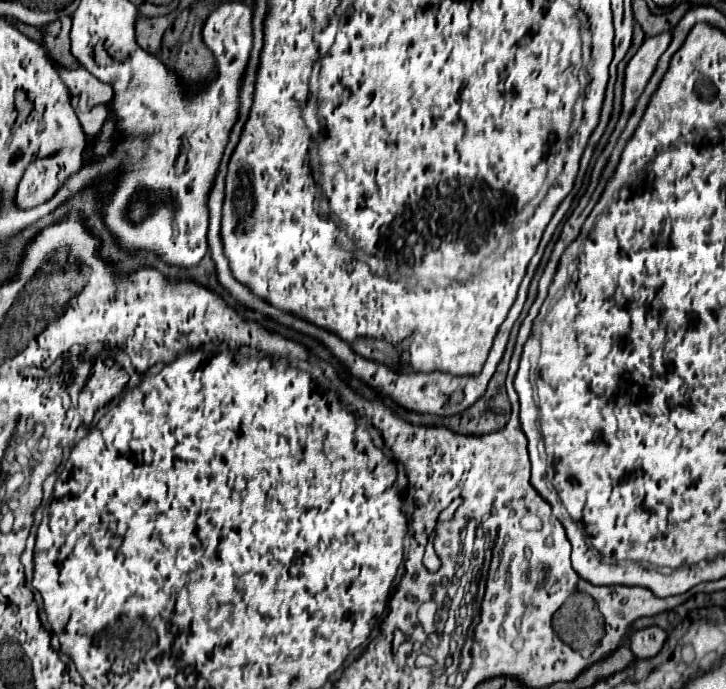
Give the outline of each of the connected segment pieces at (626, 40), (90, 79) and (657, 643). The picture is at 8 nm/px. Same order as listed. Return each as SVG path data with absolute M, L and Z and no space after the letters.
M626 6L626 14L624 14L622 30L616 32L616 38L614 38L614 60L612 60L610 68L616 68L618 62L626 56L626 52L628 52L628 48L630 48L630 42L632 42L632 28L634 28L632 10L628 10L628 6Z
M52 60L58 76L62 76L62 82L70 88L72 94L76 94L80 100L86 100L90 106L96 104L108 104L112 100L112 86L106 82L96 80L92 74L88 74L84 68L70 70L56 60Z
M648 626L642 630L636 630L630 638L628 638L628 648L634 652L636 658L652 658L660 652L664 640L666 640L666 632L658 626Z

